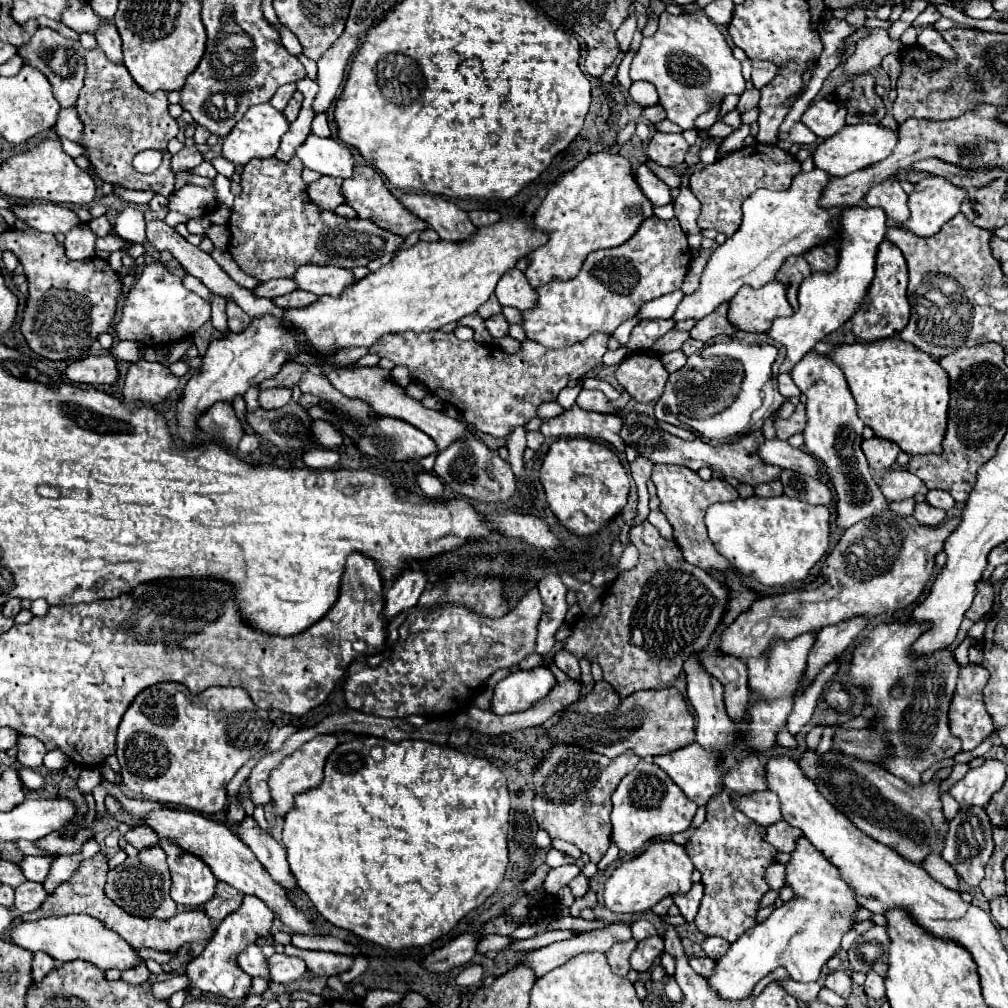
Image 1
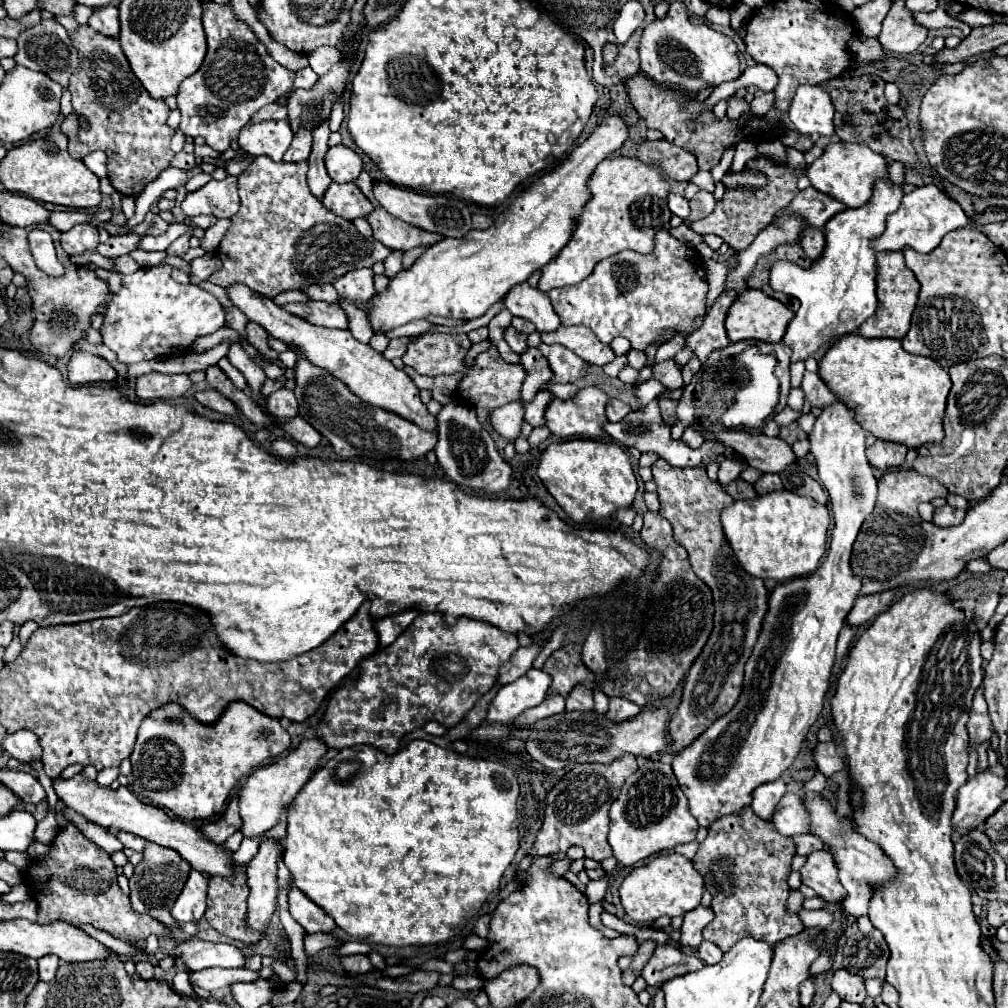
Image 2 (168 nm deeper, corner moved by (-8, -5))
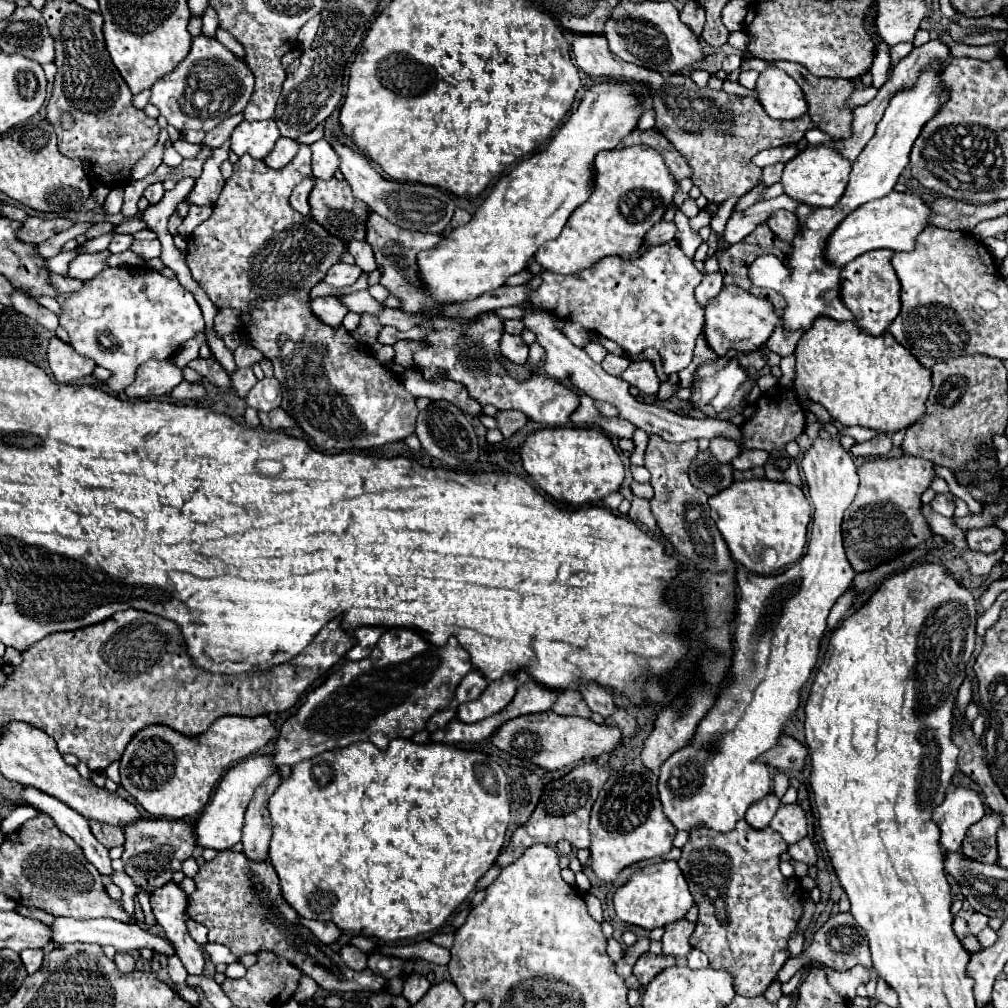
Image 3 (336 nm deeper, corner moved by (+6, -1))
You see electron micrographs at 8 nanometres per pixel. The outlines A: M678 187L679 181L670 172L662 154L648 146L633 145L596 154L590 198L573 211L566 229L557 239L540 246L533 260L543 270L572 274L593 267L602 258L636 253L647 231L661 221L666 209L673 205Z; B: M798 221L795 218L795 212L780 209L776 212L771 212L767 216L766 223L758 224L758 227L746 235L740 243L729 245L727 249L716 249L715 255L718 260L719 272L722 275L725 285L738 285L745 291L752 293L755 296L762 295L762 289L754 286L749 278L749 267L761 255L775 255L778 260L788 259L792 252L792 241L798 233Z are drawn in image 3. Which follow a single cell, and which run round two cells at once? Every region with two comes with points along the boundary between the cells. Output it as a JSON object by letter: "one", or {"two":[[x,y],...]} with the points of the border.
{"A":"one","B":{"two":[[766,223],[774,233],[790,243]]}}

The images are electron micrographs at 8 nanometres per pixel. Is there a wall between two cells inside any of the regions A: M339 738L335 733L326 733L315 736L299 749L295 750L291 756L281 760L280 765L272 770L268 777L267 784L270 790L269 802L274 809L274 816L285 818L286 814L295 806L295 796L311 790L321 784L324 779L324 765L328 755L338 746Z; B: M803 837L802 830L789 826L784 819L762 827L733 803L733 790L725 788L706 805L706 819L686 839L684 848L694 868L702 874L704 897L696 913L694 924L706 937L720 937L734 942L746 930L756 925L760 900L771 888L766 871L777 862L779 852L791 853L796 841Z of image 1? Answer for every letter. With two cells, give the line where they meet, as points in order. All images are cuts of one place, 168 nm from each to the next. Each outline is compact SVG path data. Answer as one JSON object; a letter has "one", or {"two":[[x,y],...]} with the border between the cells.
{"A":"one","B":{"two":[[765,827],[763,839],[779,851]]}}

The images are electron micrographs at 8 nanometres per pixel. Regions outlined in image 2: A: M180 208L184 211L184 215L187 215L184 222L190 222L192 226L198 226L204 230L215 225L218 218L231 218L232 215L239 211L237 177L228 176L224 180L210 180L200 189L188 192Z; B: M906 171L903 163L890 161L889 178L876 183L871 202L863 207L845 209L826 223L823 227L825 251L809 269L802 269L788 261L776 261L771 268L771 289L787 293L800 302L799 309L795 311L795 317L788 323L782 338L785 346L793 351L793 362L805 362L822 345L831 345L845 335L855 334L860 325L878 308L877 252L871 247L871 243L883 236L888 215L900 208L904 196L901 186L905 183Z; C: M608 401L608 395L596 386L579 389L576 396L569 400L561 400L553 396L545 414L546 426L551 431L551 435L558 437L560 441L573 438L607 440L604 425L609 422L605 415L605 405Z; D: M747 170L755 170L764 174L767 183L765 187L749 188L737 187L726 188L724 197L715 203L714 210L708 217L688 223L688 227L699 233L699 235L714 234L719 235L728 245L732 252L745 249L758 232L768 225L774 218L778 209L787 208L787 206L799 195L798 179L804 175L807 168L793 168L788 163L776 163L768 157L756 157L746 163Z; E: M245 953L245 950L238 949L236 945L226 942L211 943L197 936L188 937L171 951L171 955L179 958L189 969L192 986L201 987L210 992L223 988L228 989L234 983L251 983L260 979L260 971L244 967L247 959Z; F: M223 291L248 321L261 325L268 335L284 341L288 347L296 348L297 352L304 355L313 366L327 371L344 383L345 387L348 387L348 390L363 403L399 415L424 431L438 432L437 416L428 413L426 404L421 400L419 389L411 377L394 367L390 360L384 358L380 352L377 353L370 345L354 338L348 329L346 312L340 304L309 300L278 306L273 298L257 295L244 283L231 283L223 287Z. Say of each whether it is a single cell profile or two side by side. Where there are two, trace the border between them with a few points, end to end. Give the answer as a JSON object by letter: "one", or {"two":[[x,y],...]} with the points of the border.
{"A":{"two":[[187,218],[191,215],[202,213],[211,214],[217,218]]},"B":"one","C":"one","D":"one","E":{"two":[[243,967],[204,967],[189,972]]},"F":{"two":[[281,306],[291,314],[296,314],[313,324],[347,329]]}}

